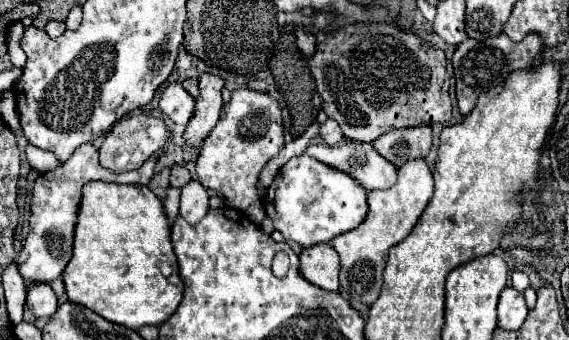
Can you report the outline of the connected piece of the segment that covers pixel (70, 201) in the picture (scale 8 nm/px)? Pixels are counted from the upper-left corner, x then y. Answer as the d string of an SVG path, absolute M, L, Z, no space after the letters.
M91 143L81 145L69 161L65 161L61 167L43 173L37 177L31 197L31 217L29 217L29 233L21 251L21 257L17 261L19 271L27 283L33 281L45 281L51 283L57 277L61 277L65 265L69 263L73 255L73 233L75 233L75 217L79 213L79 203L83 195L83 185L91 181L107 181L107 183L125 183L125 185L147 185L155 175L155 163L157 159L149 159L143 163L141 169L131 173L115 175L99 165L99 153Z

